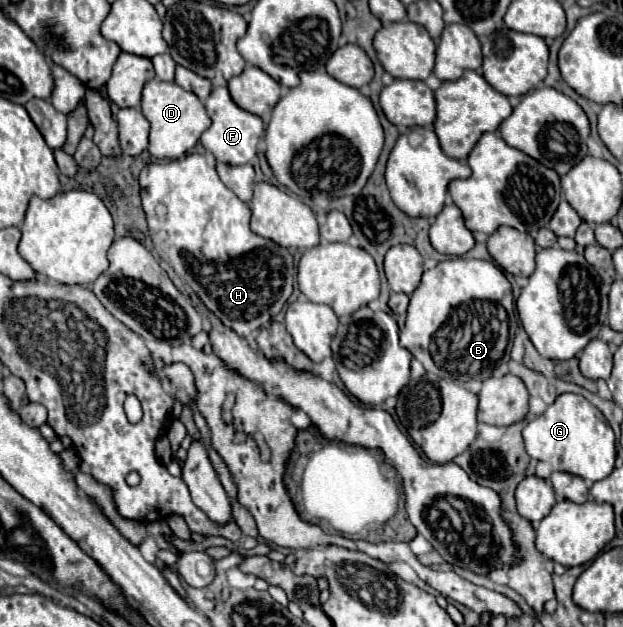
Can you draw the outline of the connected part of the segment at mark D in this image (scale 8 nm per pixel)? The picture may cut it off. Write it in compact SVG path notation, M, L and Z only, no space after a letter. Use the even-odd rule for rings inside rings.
M152 79L144 85L142 113L150 121L148 151L156 159L182 159L186 151L190 151L200 141L200 135L210 127L210 117L204 109L204 103L196 95L184 91L176 83L164 83L160 79Z

